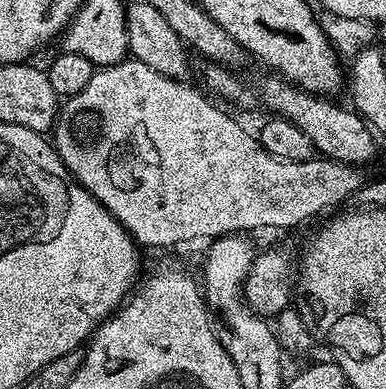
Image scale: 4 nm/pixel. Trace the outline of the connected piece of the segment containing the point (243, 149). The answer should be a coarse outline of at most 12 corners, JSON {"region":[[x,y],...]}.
{"region":[[126,57],[53,148],[142,248],[297,227],[356,166],[283,161]]}

